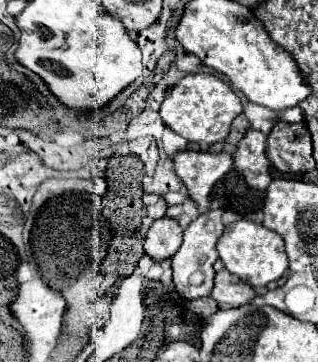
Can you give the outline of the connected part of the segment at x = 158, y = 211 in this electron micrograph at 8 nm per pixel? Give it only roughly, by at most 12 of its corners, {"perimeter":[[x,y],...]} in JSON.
{"perimeter":[[163,199],[149,205],[147,217],[161,219],[167,211],[167,203]]}

